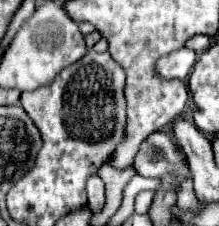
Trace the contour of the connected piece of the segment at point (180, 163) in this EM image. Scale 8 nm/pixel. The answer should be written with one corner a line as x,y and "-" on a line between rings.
156,131
144,139
134,159
134,167
142,177
174,175
180,183
192,177
188,159
178,149
176,141
162,131

